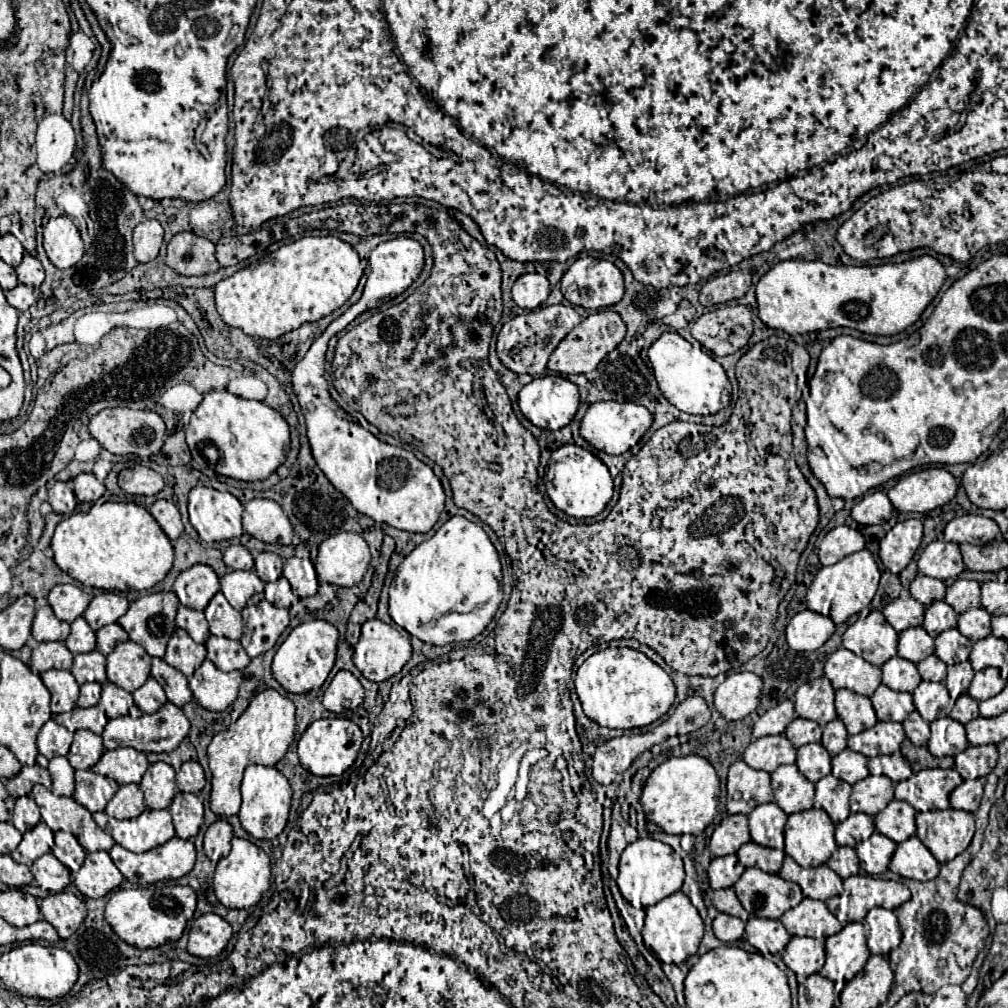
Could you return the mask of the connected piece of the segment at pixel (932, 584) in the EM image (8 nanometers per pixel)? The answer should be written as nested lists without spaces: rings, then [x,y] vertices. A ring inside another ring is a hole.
[[[919,573],[913,581],[911,581],[911,597],[917,599],[919,603],[923,603],[925,607],[929,607],[935,601],[941,601],[945,597],[945,583],[933,577],[927,577],[923,573]]]

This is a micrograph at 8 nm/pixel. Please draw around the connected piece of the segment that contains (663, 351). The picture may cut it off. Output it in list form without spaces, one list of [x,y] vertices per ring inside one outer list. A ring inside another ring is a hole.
[[[665,331],[649,347],[649,363],[663,397],[679,411],[691,415],[711,415],[721,409],[721,393],[723,389],[729,389],[725,369],[711,355],[707,355],[699,347],[693,347],[679,333]]]

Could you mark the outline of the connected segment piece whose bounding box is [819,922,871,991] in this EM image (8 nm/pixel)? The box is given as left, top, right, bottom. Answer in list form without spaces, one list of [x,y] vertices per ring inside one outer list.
[[[847,923],[839,933],[831,935],[825,945],[827,961],[819,975],[829,977],[837,991],[853,979],[869,959],[869,947],[865,941],[865,925],[863,923]]]

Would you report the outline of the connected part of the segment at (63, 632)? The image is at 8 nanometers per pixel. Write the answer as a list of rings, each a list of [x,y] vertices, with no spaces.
[[[49,605],[37,609],[33,621],[33,637],[41,641],[65,641],[69,637],[69,623],[59,621]]]

